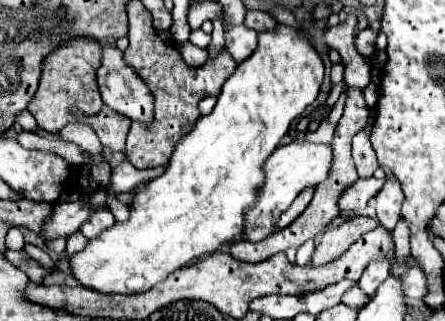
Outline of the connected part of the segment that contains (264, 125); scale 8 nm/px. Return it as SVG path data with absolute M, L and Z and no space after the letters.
M276 25L274 31L268 31L268 33L260 33L260 43L258 43L258 51L254 51L254 55L250 55L246 61L242 61L236 71L230 75L230 79L226 79L226 83L222 85L222 91L218 95L218 103L214 107L214 111L210 115L204 115L200 117L194 127L184 133L178 143L174 145L174 151L172 151L172 157L168 161L168 167L166 171L160 175L160 177L154 177L152 181L148 181L132 199L130 203L130 219L126 223L114 223L114 227L110 231L104 231L98 239L92 239L88 241L86 249L72 255L70 259L70 265L72 265L72 273L74 277L90 287L90 289L96 289L96 291L102 291L102 293L140 293L140 291L146 291L150 287L154 287L156 283L164 281L172 271L180 269L180 267L186 267L192 259L198 259L202 255L210 255L214 251L218 251L222 245L228 245L230 241L236 241L242 237L244 233L244 209L246 207L252 207L258 199L258 191L262 189L264 185L264 179L266 179L266 173L264 173L264 163L266 159L274 153L274 149L280 145L282 137L286 135L286 131L290 129L292 121L296 117L300 117L312 103L314 99L318 97L318 91L320 91L320 85L322 85L322 79L324 79L324 63L320 59L320 55L316 53L314 45L308 41L308 39L302 39L302 35L298 35L298 31L294 31L292 27L282 27L282 25Z

